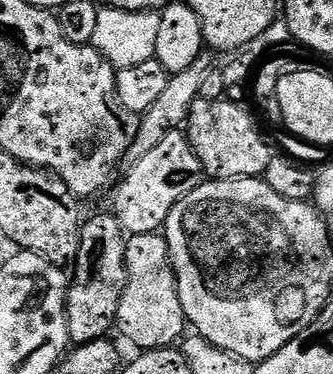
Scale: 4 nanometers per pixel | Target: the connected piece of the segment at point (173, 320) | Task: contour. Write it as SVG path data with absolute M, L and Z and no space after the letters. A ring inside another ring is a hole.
M140 233L127 238L126 284L118 306L116 331L138 347L139 352L175 346L187 334L186 314L184 305L180 305L178 282L165 234Z

